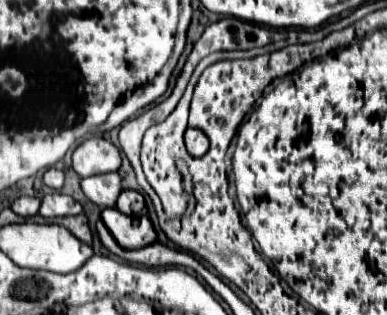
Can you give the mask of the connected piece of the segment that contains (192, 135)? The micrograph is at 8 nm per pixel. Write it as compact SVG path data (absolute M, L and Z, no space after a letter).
M189 127L185 131L185 145L187 145L187 151L193 155L193 157L201 157L207 153L209 149L209 139L207 135L201 131L201 129L195 129L195 127Z

